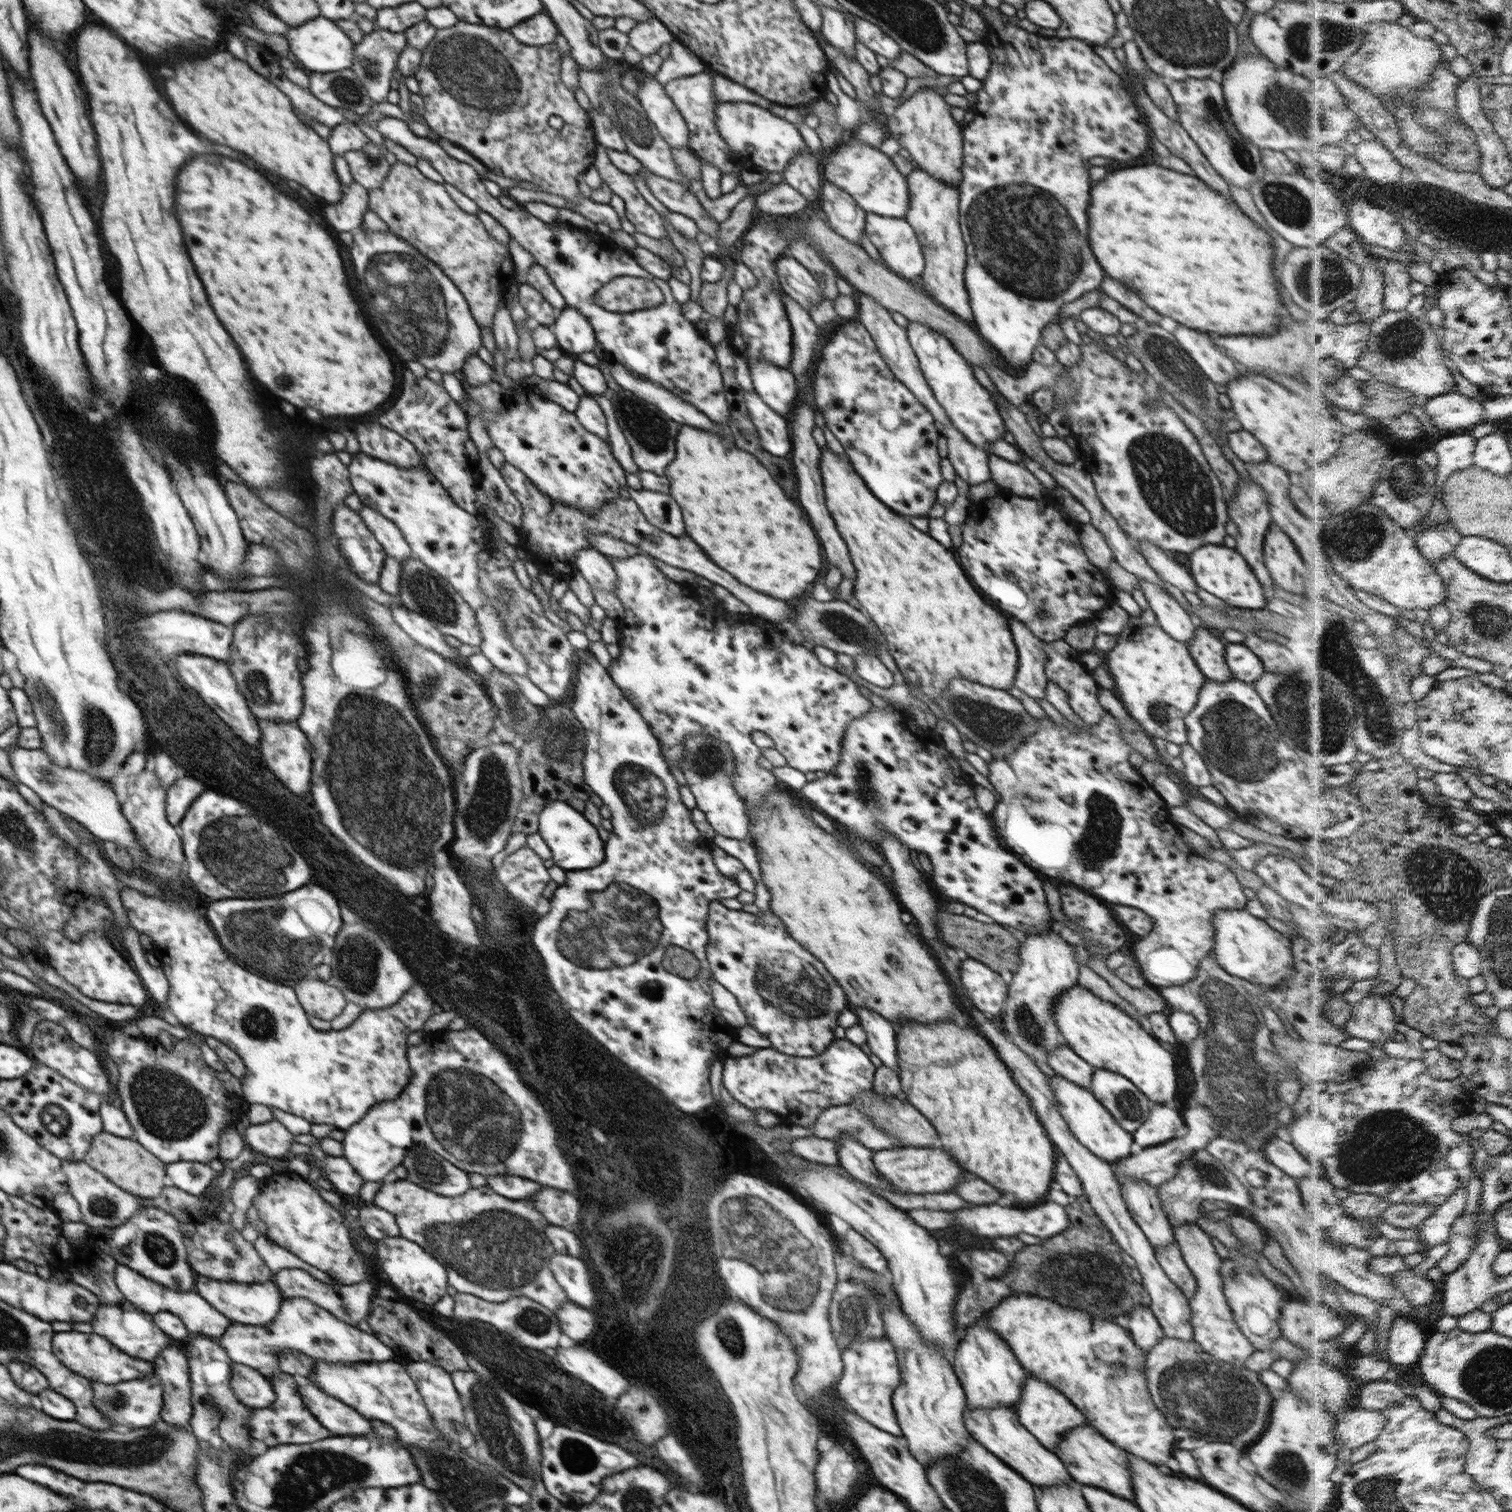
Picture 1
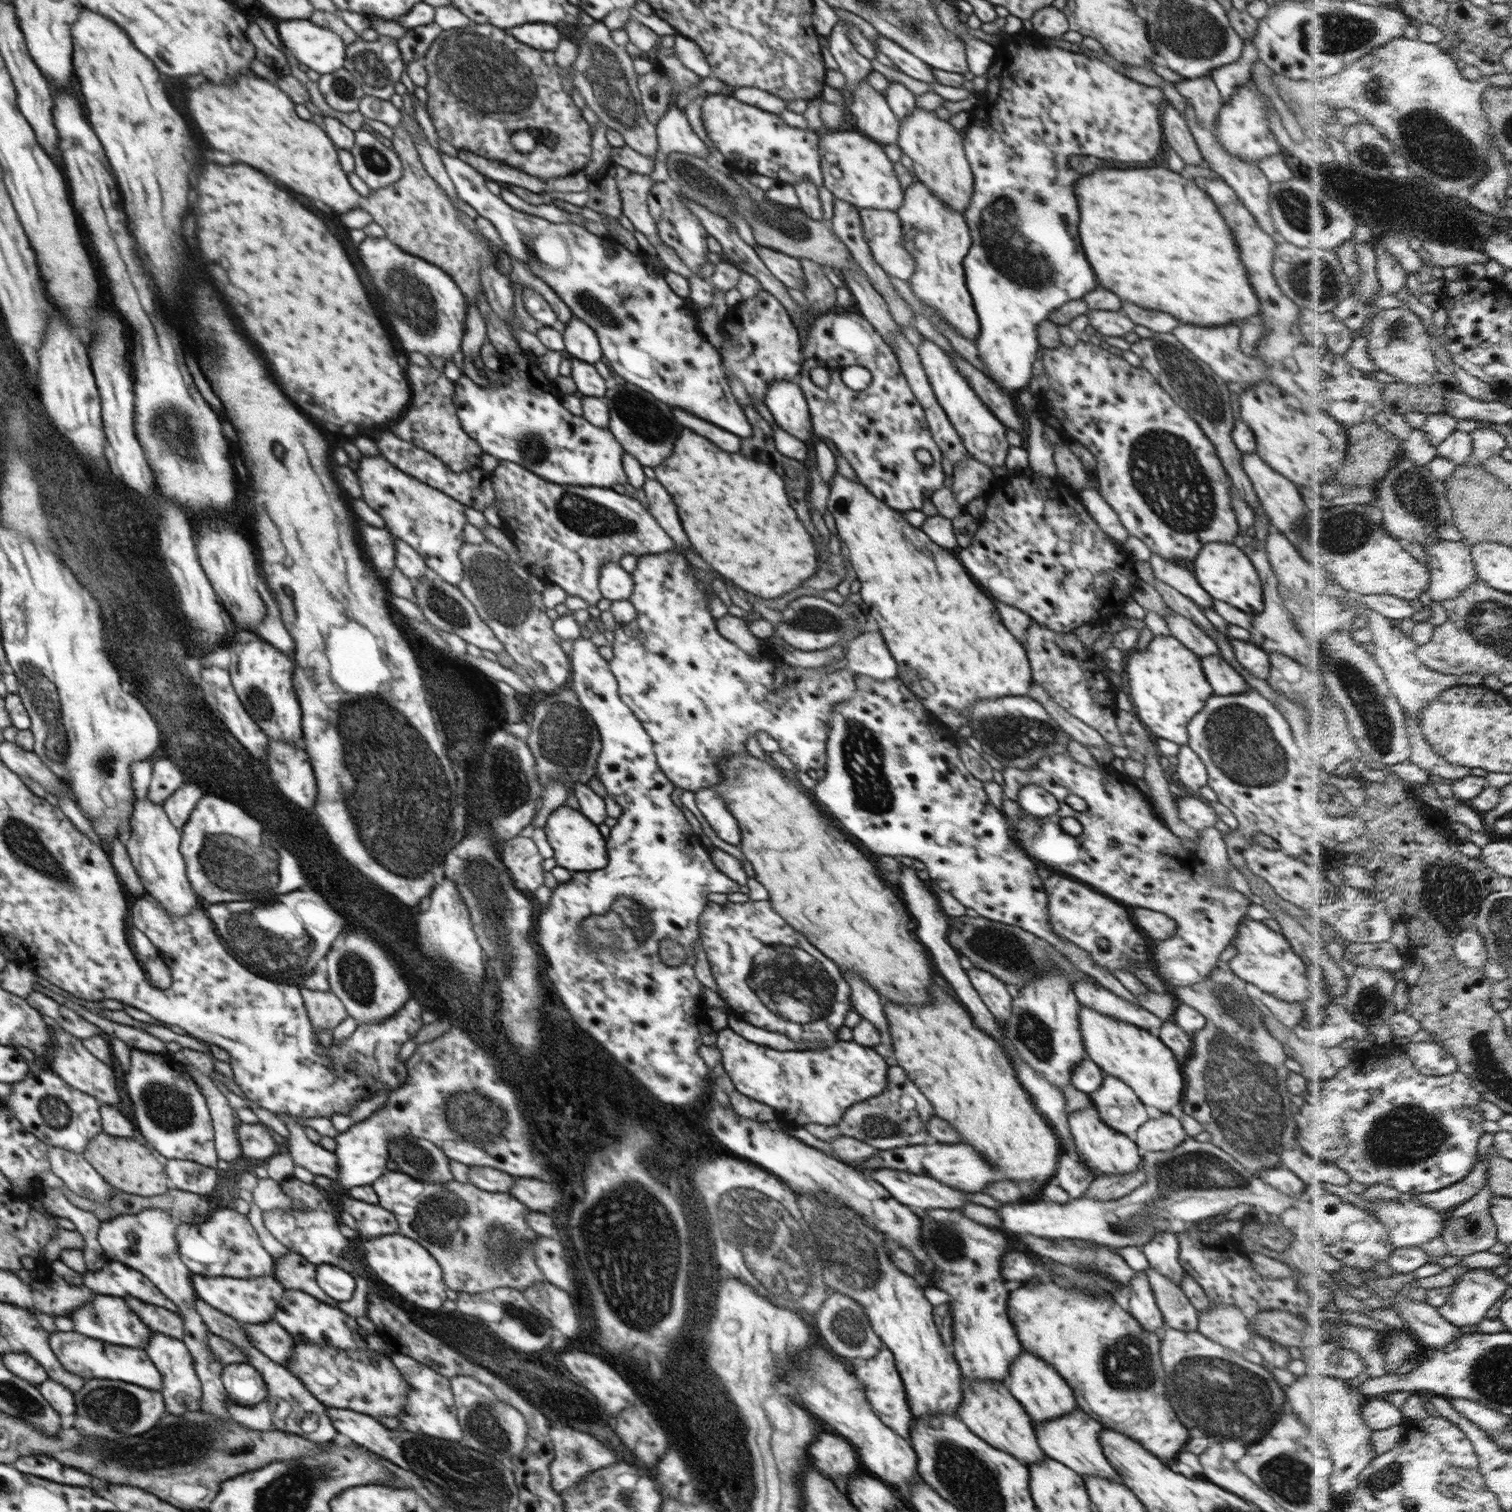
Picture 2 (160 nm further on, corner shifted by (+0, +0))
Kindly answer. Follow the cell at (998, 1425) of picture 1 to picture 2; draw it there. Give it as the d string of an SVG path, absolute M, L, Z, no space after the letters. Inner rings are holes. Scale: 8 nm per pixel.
M962 1378L961 1389L962 1402L956 1415L976 1436L991 1447L1010 1453L1027 1467L1044 1458L1045 1452L1040 1448L1037 1436L1034 1436L1030 1415L1026 1414L1026 1409L1012 1396L1006 1382Z

